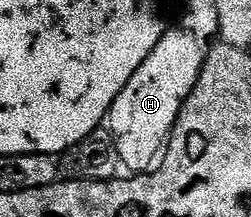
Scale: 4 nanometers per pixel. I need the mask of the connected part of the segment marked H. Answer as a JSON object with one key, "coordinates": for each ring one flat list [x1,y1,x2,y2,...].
{"coordinates":[[165,32,155,50,140,64,139,70,131,76,113,103,109,119,116,138,115,146,120,161,122,158,124,164,133,169,131,171,143,172,150,169,164,151,173,131,172,120,177,106,197,76,205,52,203,48,203,42,198,36,189,32]]}

